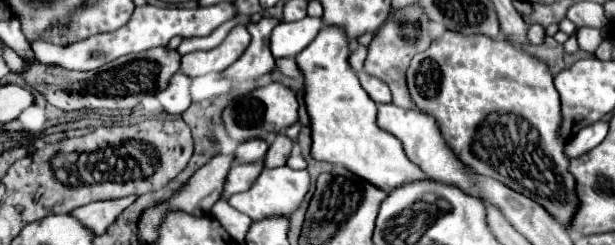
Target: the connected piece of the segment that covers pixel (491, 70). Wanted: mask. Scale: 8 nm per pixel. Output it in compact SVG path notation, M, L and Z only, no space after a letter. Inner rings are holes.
M446 30L428 50L416 54L408 68L408 88L414 102L438 120L446 144L464 164L472 166L476 174L494 178L508 188L526 194L566 224L574 214L578 200L574 194L574 178L568 172L570 160L564 154L564 140L558 138L560 98L552 80L548 64L526 54L516 44L486 38L486 34L464 36L454 30Z

